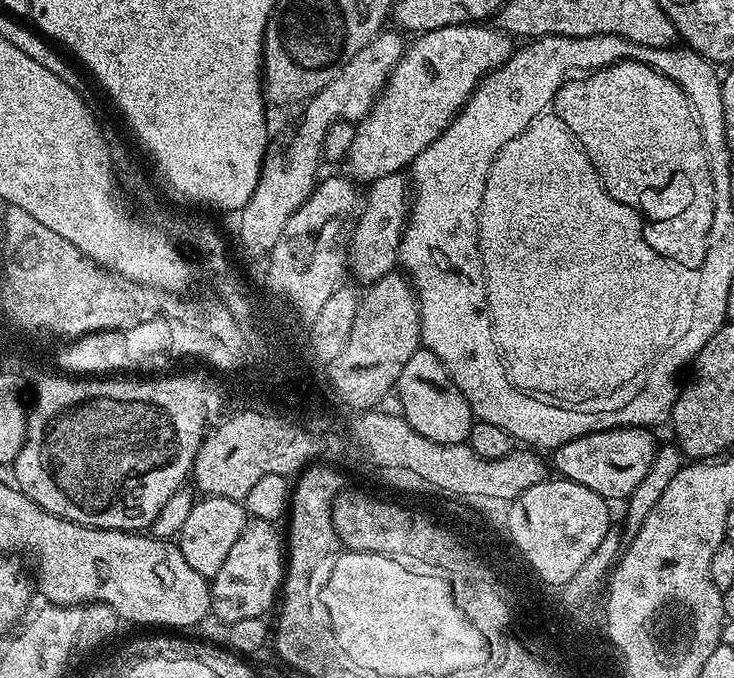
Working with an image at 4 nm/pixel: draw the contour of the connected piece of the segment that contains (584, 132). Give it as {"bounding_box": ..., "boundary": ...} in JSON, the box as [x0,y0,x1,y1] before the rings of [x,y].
{"bounding_box":[554,60,714,266],"boundary":[[[619,60],[617,64],[611,64],[605,68],[599,68],[597,72],[589,72],[579,78],[569,79],[568,83],[560,88],[554,101],[554,111],[562,118],[574,134],[574,138],[586,150],[594,170],[600,175],[604,188],[618,202],[624,203],[628,207],[636,209],[646,221],[644,229],[645,240],[658,252],[665,255],[674,262],[682,262],[685,266],[699,266],[702,258],[706,258],[706,246],[708,245],[708,235],[710,234],[710,222],[714,218],[714,182],[710,174],[708,165],[708,149],[704,146],[704,139],[700,133],[700,125],[696,123],[696,115],[692,113],[692,104],[688,100],[688,95],[675,84],[670,78],[658,74],[658,70],[650,70],[642,62],[633,60]]]}

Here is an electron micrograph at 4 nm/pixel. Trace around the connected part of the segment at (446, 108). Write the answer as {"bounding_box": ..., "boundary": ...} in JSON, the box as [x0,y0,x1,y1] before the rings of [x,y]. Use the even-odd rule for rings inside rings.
{"bounding_box":[346,23,514,182],"boundary":[[[479,23],[455,24],[426,32],[415,37],[416,40],[404,49],[404,56],[397,62],[392,77],[384,85],[383,92],[376,99],[376,104],[363,120],[359,121],[356,137],[350,146],[346,159],[347,175],[356,182],[371,182],[386,178],[386,174],[404,172],[426,146],[430,146],[450,126],[450,122],[464,108],[464,103],[472,97],[476,85],[489,72],[499,68],[511,58],[514,51],[513,37],[507,32],[492,26],[481,26]]]}

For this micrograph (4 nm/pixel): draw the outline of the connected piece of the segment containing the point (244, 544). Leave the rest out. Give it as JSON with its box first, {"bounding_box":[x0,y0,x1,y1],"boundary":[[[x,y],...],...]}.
{"bounding_box":[211,519,286,626],"boundary":[[[249,519],[247,526],[238,534],[238,542],[230,550],[226,562],[222,562],[218,574],[211,577],[213,617],[217,616],[224,626],[246,618],[260,618],[273,611],[285,577],[286,544],[275,523],[270,520]]]}

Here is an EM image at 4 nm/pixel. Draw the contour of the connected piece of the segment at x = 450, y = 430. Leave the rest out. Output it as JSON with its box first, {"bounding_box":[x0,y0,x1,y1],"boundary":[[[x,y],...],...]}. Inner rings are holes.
{"bounding_box":[394,347,474,444],"boundary":[[[420,347],[406,362],[394,391],[402,400],[403,418],[422,438],[439,444],[462,444],[467,441],[474,417],[462,390],[454,386],[446,366],[431,350]]]}

